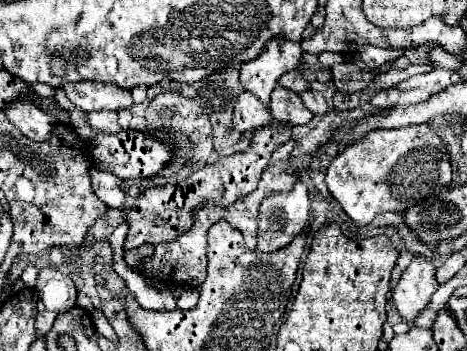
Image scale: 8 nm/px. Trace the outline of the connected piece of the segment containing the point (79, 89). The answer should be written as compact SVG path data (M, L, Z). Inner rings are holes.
M68 82L62 86L68 100L90 112L90 110L122 110L132 106L132 96L128 90L112 84L100 82Z

